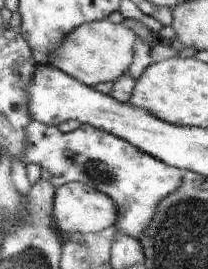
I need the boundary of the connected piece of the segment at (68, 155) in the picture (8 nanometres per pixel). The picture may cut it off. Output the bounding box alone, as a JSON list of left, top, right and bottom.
[21,120,185,241]

